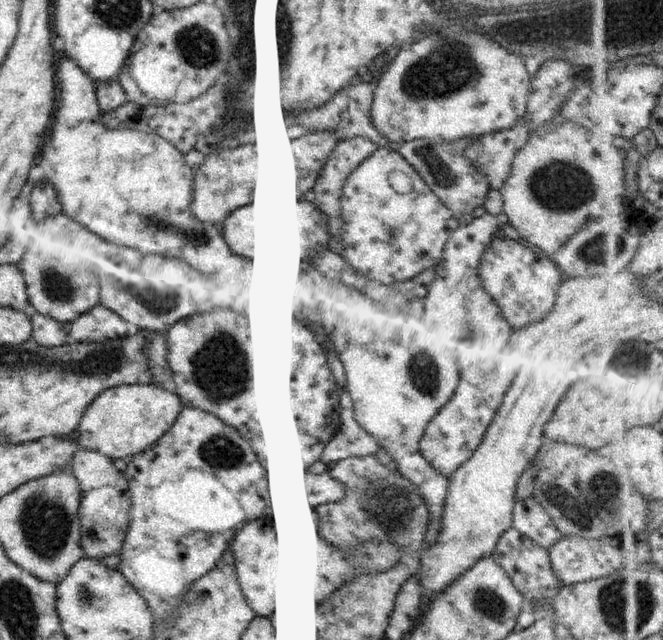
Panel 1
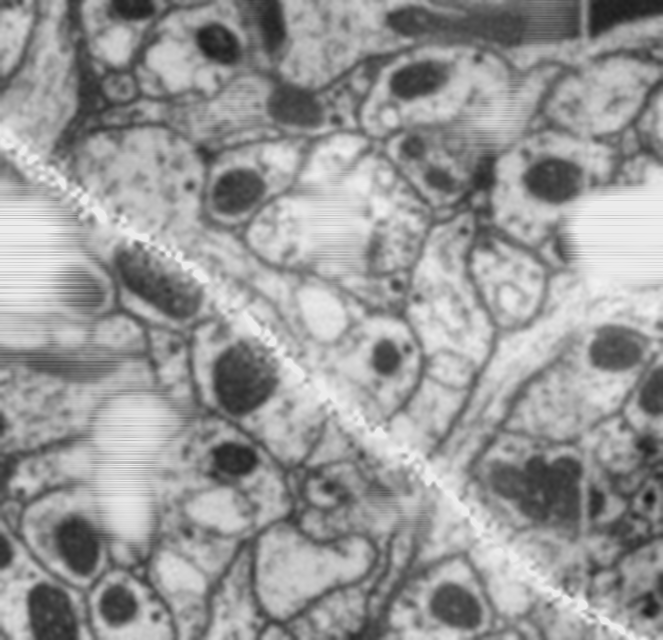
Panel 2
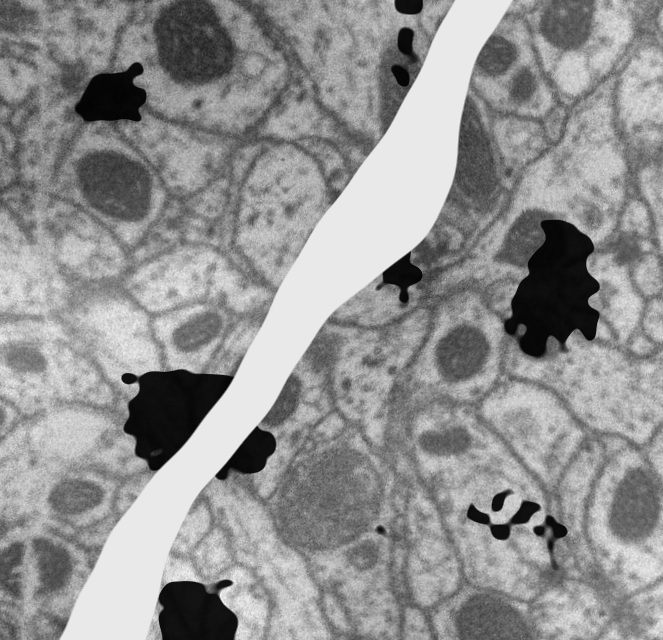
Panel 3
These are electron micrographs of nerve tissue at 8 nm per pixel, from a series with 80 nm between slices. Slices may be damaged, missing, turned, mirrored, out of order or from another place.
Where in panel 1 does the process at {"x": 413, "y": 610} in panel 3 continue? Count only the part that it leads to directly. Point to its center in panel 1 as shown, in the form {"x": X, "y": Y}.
{"x": 260, "y": 639}

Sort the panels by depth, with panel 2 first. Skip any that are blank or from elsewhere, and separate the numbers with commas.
2, 1, 3

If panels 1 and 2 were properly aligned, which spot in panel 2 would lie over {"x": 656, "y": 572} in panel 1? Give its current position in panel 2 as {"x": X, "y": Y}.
{"x": 610, "y": 563}

